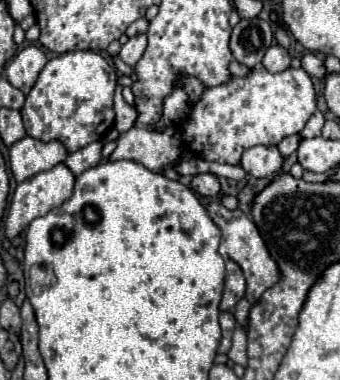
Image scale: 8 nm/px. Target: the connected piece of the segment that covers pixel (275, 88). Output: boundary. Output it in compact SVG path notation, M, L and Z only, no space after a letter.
M252 69L246 77L230 77L226 83L206 87L200 101L192 105L188 119L180 125L184 149L206 161L238 165L242 153L254 145L278 145L284 137L300 133L316 111L316 93L304 69L270 73Z

